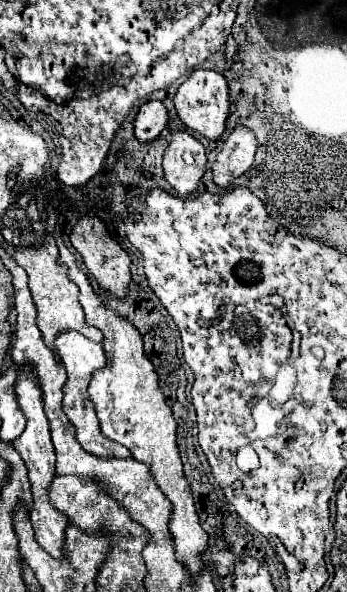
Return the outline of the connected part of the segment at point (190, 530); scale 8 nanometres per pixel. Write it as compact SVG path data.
M56 228L56 236L58 236L58 248L60 248L60 262L64 262L68 266L70 280L76 282L80 288L78 298L84 308L86 322L94 328L100 328L104 334L102 346L104 346L104 354L106 354L106 366L92 374L92 382L88 386L90 402L92 402L96 416L100 420L100 430L106 438L124 444L130 450L134 460L146 464L152 470L156 484L166 494L166 498L174 504L170 532L172 532L174 544L176 544L176 558L180 558L180 562L184 562L192 570L192 574L198 574L202 568L200 554L206 550L208 534L204 532L204 528L198 522L192 492L190 492L190 486L184 478L180 454L176 448L176 422L172 418L172 410L166 406L164 394L158 388L158 376L154 372L154 366L144 356L142 336L126 318L116 316L112 310L102 306L102 300L92 290L86 274L76 266L72 252L60 240L58 228Z

